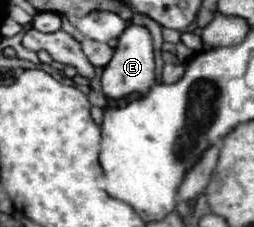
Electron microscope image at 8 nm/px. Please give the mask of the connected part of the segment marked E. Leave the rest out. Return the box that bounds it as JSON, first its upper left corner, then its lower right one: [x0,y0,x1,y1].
[102,24,156,100]

